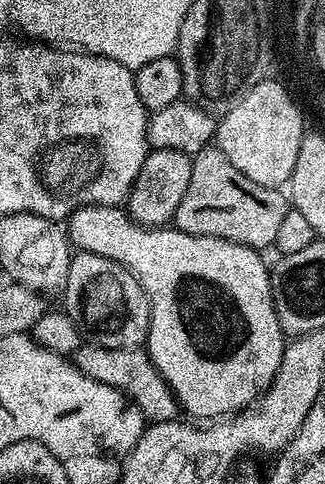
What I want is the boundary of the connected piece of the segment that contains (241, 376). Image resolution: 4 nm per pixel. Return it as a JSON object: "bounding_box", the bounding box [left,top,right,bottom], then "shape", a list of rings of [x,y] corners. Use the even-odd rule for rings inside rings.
{"bounding_box":[68,206,288,420],"shape":[[[83,206],[81,210],[74,211],[68,219],[68,237],[79,251],[104,256],[108,260],[118,262],[125,270],[130,270],[132,276],[136,276],[136,280],[142,285],[150,301],[150,331],[146,337],[144,349],[150,355],[151,362],[158,370],[159,375],[170,386],[179,407],[185,413],[187,410],[191,414],[191,416],[189,415],[191,419],[222,420],[227,416],[237,415],[239,412],[253,407],[261,399],[263,393],[270,389],[270,385],[274,383],[274,378],[278,375],[288,338],[283,334],[280,320],[276,316],[274,289],[270,286],[271,271],[268,269],[268,262],[266,266],[265,260],[262,259],[263,255],[259,251],[235,242],[225,242],[223,238],[201,238],[195,234],[186,234],[177,228],[141,226],[139,222],[130,217],[125,209],[117,206]]]}

